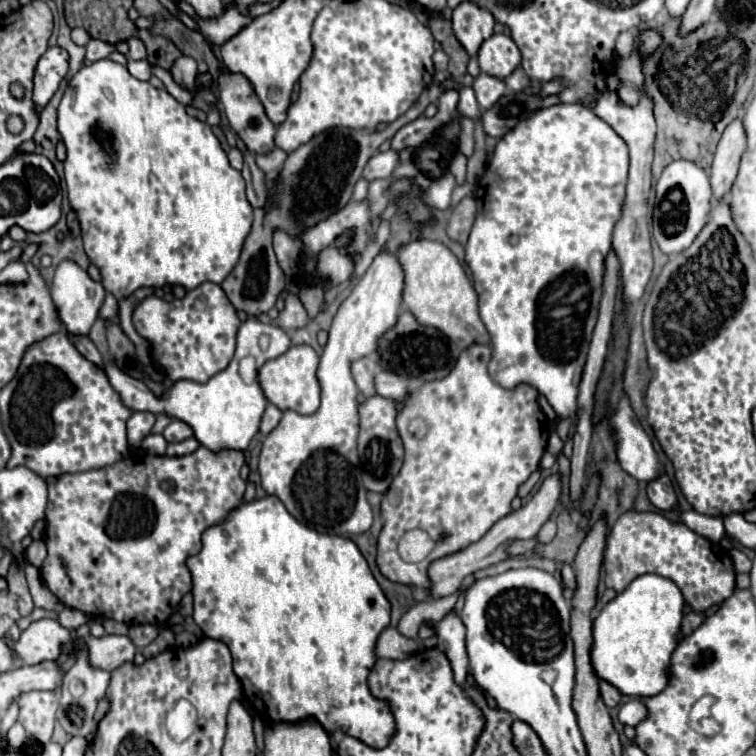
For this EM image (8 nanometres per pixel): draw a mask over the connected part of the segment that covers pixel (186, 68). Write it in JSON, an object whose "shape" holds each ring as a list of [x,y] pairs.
{"shape":[[[179,57],[179,61],[175,61],[171,75],[175,79],[175,83],[193,89],[195,87],[195,73],[197,73],[197,61],[193,57]]]}

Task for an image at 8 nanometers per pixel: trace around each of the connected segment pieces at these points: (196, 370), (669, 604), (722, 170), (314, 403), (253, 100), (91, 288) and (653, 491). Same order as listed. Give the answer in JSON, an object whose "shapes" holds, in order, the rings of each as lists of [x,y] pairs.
{"shapes":[[[[211,283],[199,285],[183,299],[175,299],[171,303],[151,295],[143,299],[133,313],[133,325],[137,333],[151,343],[155,363],[171,381],[191,379],[203,383],[215,373],[223,371],[233,357],[235,329],[239,323],[241,321],[235,309],[231,309],[223,289]]],[[[641,575],[629,583],[629,587],[615,595],[593,619],[593,645],[591,645],[591,665],[597,679],[613,685],[621,695],[629,697],[653,697],[661,693],[671,679],[671,655],[681,639],[681,619],[685,611],[685,599],[679,587],[661,575]]],[[[735,119],[727,125],[715,153],[713,171],[711,171],[711,187],[715,193],[715,201],[723,199],[737,177],[739,161],[747,149],[747,135],[743,129],[743,121]]],[[[295,345],[277,359],[267,361],[259,369],[259,383],[267,401],[277,405],[281,411],[293,409],[301,415],[315,413],[319,409],[319,397],[321,397],[321,387],[317,381],[317,363],[319,355],[309,345]]],[[[223,73],[219,77],[219,99],[225,105],[225,113],[227,113],[227,121],[229,121],[231,129],[243,139],[247,149],[251,149],[253,153],[269,153],[275,147],[275,133],[277,133],[277,129],[267,119],[259,99],[255,97],[249,81],[243,75]]],[[[61,261],[57,265],[55,277],[53,277],[53,285],[51,285],[51,297],[57,305],[59,311],[59,319],[63,323],[63,329],[67,335],[89,335],[91,325],[97,319],[97,313],[103,305],[105,299],[105,289],[101,283],[93,281],[87,271],[83,271],[77,263],[73,261]]],[[[663,475],[663,477],[659,477],[659,481],[651,481],[647,485],[647,497],[661,511],[677,509],[677,495],[675,495],[673,485],[667,475]]]]}

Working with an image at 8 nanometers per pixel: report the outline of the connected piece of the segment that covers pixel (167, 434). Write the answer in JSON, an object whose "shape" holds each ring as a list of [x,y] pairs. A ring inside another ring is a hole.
{"shape":[[[173,419],[173,421],[165,427],[163,437],[167,439],[167,443],[179,443],[179,441],[185,441],[185,439],[193,437],[193,433],[191,433],[191,427],[189,427],[187,423]]]}

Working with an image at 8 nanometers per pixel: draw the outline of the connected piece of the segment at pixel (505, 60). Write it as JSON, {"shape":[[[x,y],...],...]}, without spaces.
{"shape":[[[497,33],[489,37],[479,49],[479,67],[483,73],[505,79],[521,63],[521,53],[509,35]]]}

